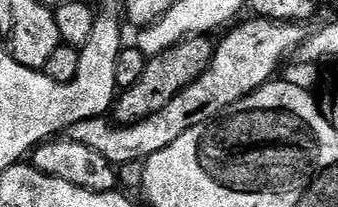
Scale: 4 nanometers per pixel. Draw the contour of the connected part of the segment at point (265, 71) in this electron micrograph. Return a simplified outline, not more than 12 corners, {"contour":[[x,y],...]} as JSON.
{"contour":[[241,20],[162,111],[82,119],[67,140],[117,167],[166,151],[277,76],[300,23]]}

